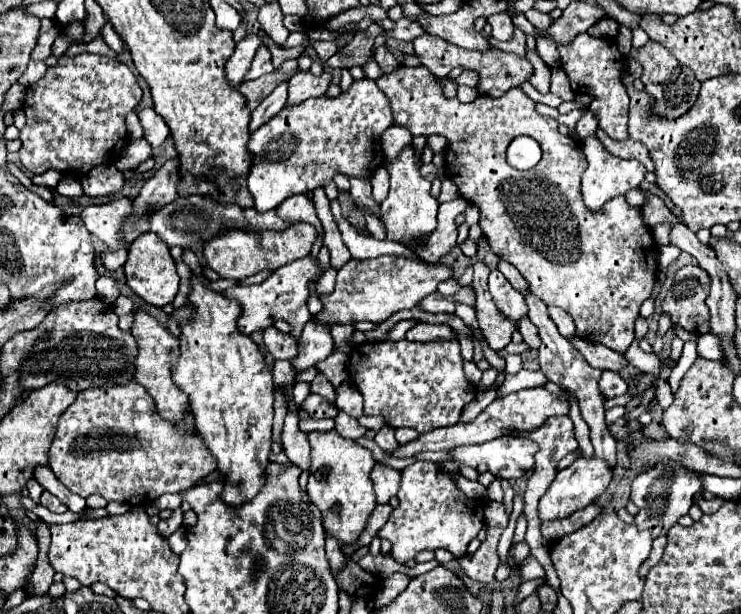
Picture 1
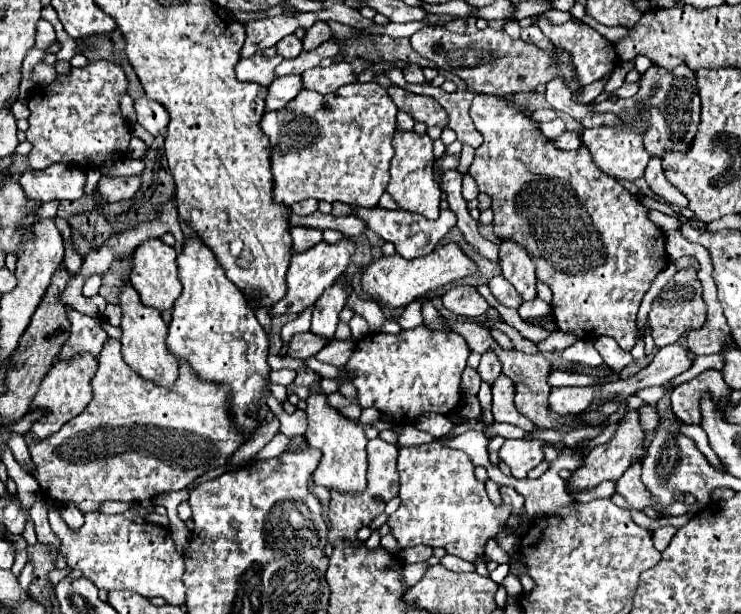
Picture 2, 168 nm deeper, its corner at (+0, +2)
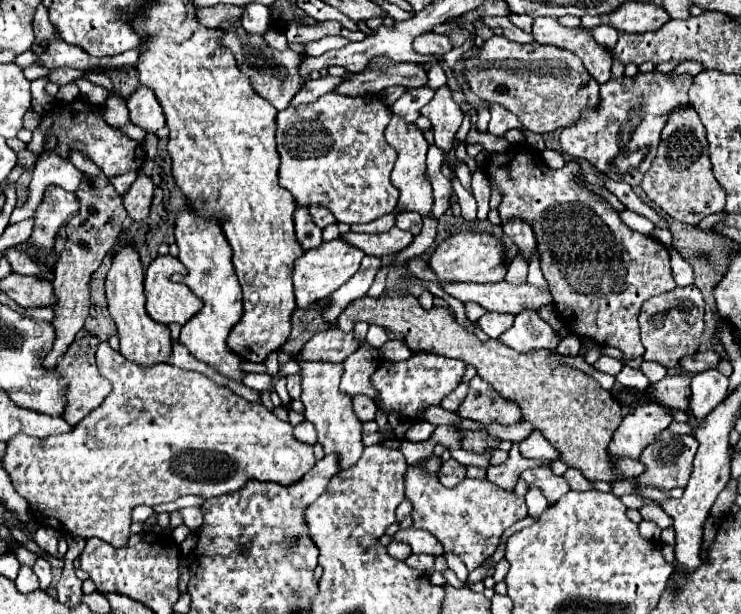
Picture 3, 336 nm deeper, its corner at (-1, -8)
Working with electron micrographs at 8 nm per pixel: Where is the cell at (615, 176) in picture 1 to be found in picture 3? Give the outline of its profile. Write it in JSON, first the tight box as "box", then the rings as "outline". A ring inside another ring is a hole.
{"box":[560,72,694,186],"outline":[[[638,72],[628,78],[622,76],[618,80],[608,80],[600,84],[600,102],[596,108],[588,108],[576,120],[576,124],[562,128],[560,144],[562,152],[584,158],[592,166],[596,166],[602,174],[612,180],[622,180],[630,186],[642,182],[648,172],[656,148],[660,144],[662,128],[666,126],[670,114],[676,108],[688,108],[688,90],[694,82],[694,76],[682,74],[676,78],[668,78],[662,72]]]}

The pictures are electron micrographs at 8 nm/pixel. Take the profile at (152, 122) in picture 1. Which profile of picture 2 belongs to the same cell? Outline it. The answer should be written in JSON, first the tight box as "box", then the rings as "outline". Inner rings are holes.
{"box":[135,98,169,136],"outline":[[[149,98],[135,100],[135,112],[137,112],[137,122],[151,136],[165,136],[167,124],[169,124],[169,114],[159,102],[153,102]]]}

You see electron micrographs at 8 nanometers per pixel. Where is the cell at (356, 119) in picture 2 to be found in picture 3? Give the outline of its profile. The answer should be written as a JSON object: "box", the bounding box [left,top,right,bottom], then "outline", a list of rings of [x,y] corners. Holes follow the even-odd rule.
{"box":[276,92,400,224],"outline":[[[338,92],[324,94],[312,104],[306,106],[288,106],[278,112],[276,124],[276,142],[280,154],[280,184],[296,198],[300,206],[320,204],[332,210],[336,222],[344,224],[362,224],[372,222],[384,214],[390,214],[400,198],[398,188],[390,182],[390,172],[396,160],[396,150],[384,140],[384,128],[390,116],[390,108],[382,104],[380,96],[342,96]]]}

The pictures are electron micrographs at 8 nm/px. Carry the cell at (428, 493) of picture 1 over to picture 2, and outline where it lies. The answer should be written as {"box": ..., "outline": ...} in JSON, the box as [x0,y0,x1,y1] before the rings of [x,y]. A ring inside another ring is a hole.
{"box":[387,442,511,562],"outline":[[[439,442],[399,448],[397,470],[401,476],[401,506],[387,520],[391,534],[401,548],[427,544],[445,548],[447,554],[473,562],[483,554],[487,538],[495,538],[499,526],[511,516],[509,506],[493,506],[485,484],[473,474],[473,464],[461,450],[447,448]]]}

